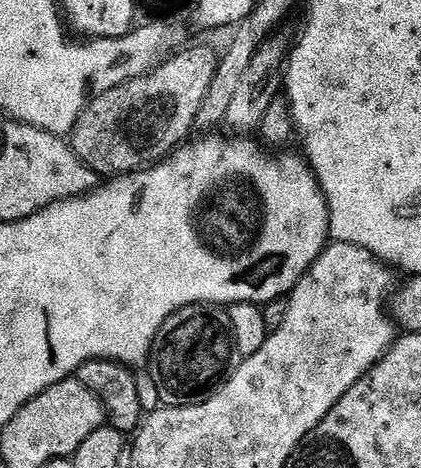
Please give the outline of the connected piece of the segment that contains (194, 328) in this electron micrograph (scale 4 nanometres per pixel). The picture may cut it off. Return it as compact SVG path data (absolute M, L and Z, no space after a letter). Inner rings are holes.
M210 304L185 306L163 323L153 342L149 380L157 386L160 405L169 408L193 406L205 402L219 389L236 360L230 311Z

